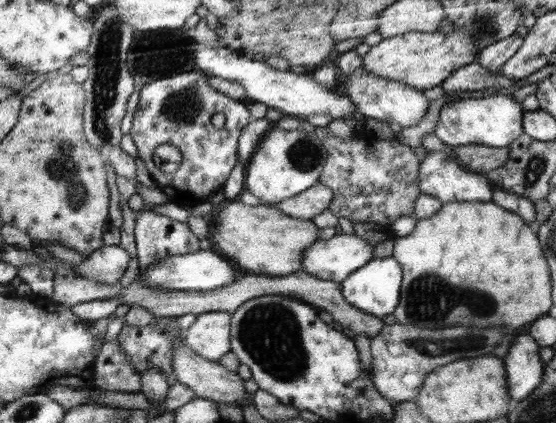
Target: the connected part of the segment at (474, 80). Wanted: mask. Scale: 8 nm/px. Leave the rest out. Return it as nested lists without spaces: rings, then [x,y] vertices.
[[[477,62],[467,64],[452,73],[442,84],[444,91],[449,94],[459,91],[481,91],[489,88],[507,89],[512,88],[518,82],[501,74],[495,75]]]

